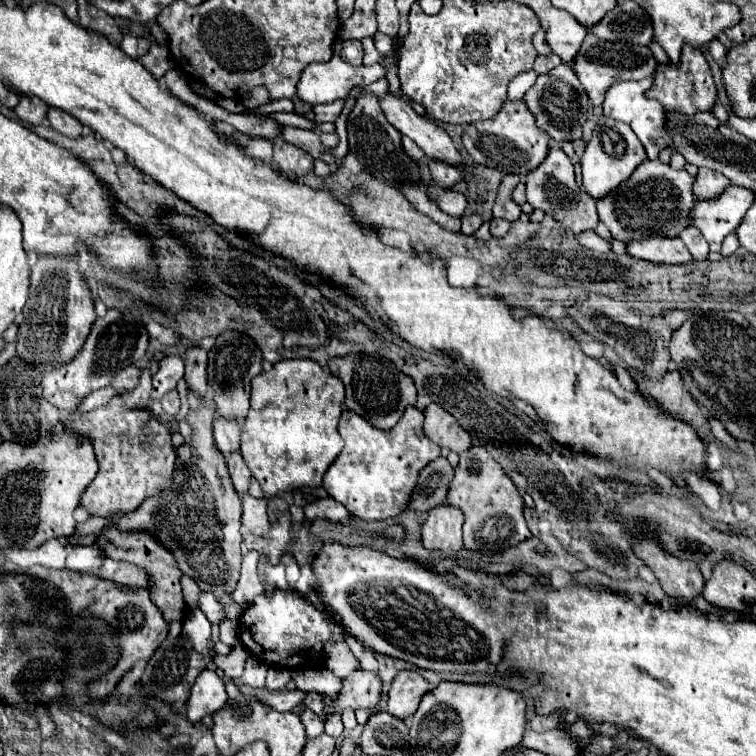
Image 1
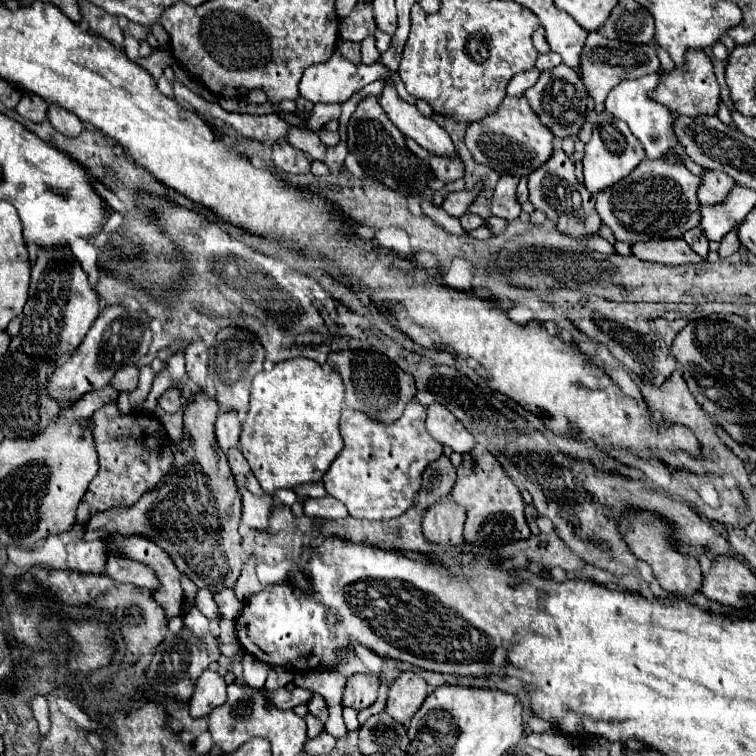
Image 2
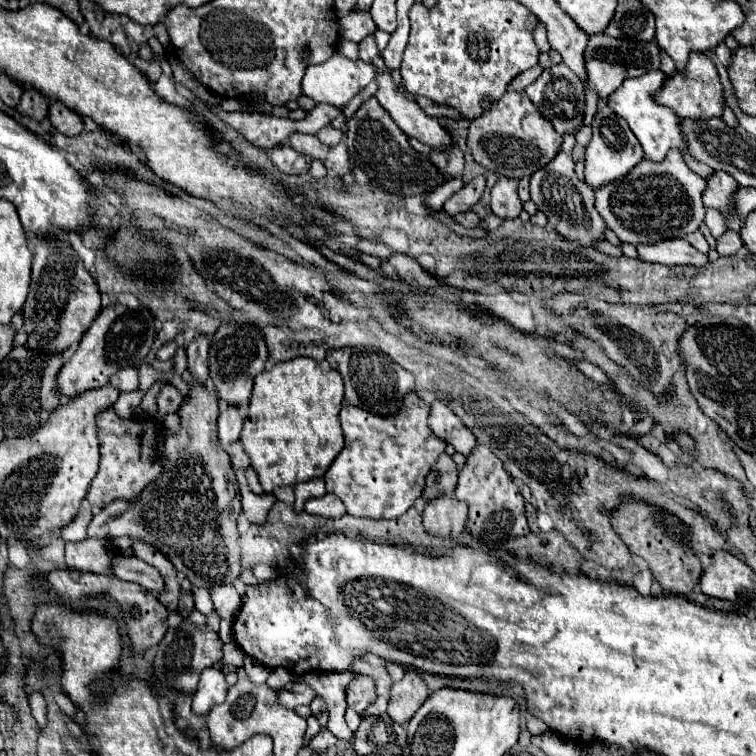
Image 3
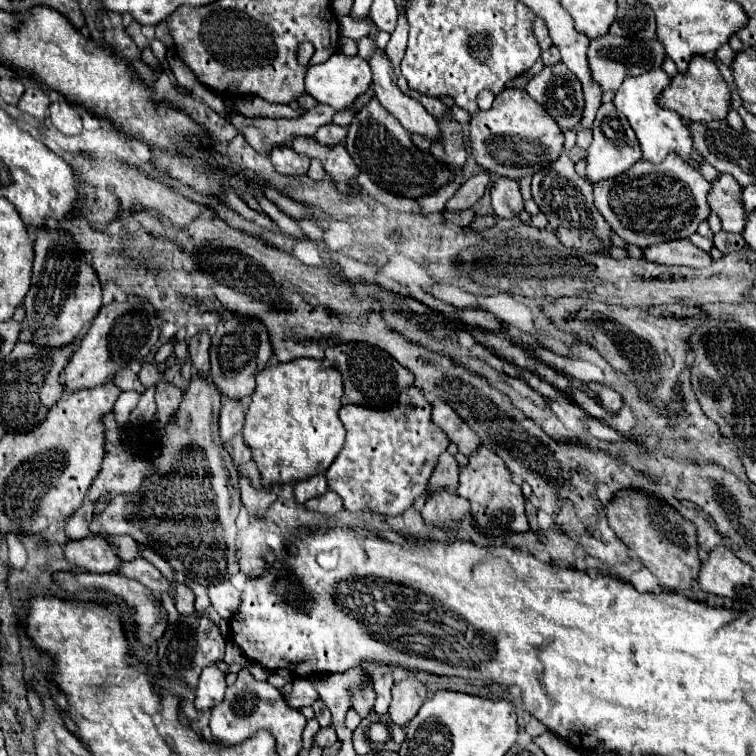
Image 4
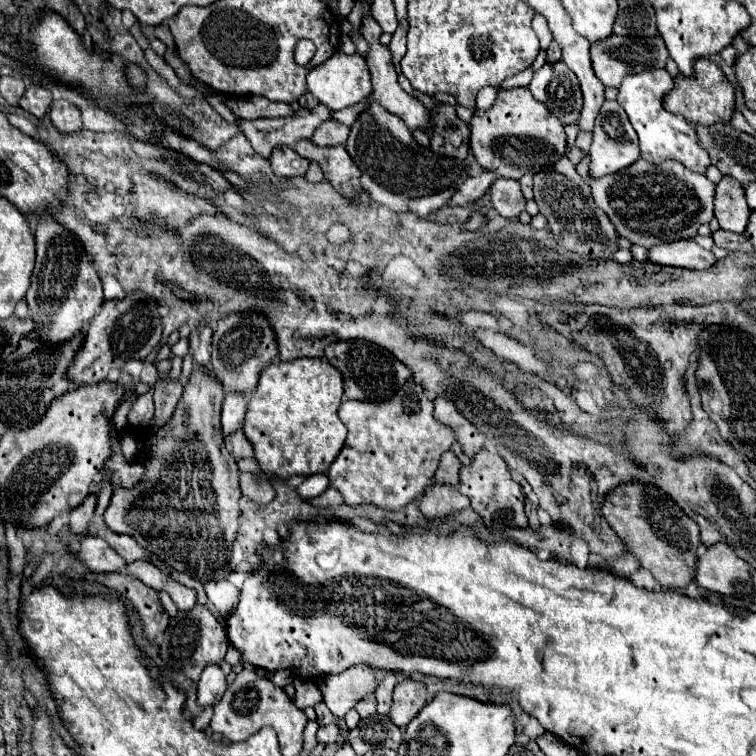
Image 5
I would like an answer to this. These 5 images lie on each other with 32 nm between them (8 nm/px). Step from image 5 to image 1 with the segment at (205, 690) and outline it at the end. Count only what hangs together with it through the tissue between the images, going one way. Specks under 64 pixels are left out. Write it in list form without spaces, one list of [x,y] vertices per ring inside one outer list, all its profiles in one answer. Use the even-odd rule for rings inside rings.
[[[204,670],[192,686],[192,694],[186,702],[186,714],[192,722],[200,722],[212,712],[220,710],[226,700],[228,696],[224,690],[224,680],[214,670]]]

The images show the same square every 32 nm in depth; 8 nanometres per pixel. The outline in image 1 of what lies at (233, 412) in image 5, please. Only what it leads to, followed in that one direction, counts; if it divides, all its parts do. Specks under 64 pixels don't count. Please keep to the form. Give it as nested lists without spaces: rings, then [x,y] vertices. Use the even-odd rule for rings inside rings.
[[[218,416],[214,420],[214,440],[216,446],[224,456],[228,456],[232,450],[240,448],[240,424],[236,418],[226,418]]]

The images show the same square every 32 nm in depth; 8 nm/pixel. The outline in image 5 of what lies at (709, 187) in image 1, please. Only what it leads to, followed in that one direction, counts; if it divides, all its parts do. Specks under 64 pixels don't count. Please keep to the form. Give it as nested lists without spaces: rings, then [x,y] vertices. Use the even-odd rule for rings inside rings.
[[[724,176],[716,186],[716,220],[722,230],[744,234],[748,226],[750,206],[744,196],[744,186],[730,176]]]

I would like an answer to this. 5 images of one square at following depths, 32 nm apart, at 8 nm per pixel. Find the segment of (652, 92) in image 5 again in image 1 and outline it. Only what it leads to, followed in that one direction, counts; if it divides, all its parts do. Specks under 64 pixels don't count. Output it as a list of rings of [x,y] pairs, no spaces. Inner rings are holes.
[[[654,76],[638,80],[638,82],[616,82],[604,100],[604,116],[614,118],[614,120],[622,120],[626,124],[630,124],[630,128],[634,130],[634,134],[640,138],[640,142],[644,144],[644,150],[648,154],[650,160],[656,160],[660,150],[672,146],[672,138],[666,132],[666,124],[668,124],[668,112],[662,104],[658,104],[656,100],[646,98],[646,92],[652,88],[654,84]]]

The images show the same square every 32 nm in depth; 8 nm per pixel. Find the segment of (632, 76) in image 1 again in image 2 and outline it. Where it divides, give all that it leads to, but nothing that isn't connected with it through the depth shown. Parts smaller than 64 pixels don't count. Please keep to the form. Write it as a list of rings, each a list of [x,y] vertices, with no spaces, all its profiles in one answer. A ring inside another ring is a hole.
[[[598,32],[588,34],[584,52],[582,52],[582,82],[588,90],[588,94],[596,100],[596,104],[602,104],[608,96],[608,92],[618,86],[622,80],[628,78],[640,78],[646,76],[648,72],[658,72],[660,70],[660,60],[656,54],[654,44],[630,44],[630,42],[620,42],[620,40],[608,40],[600,36]]]

